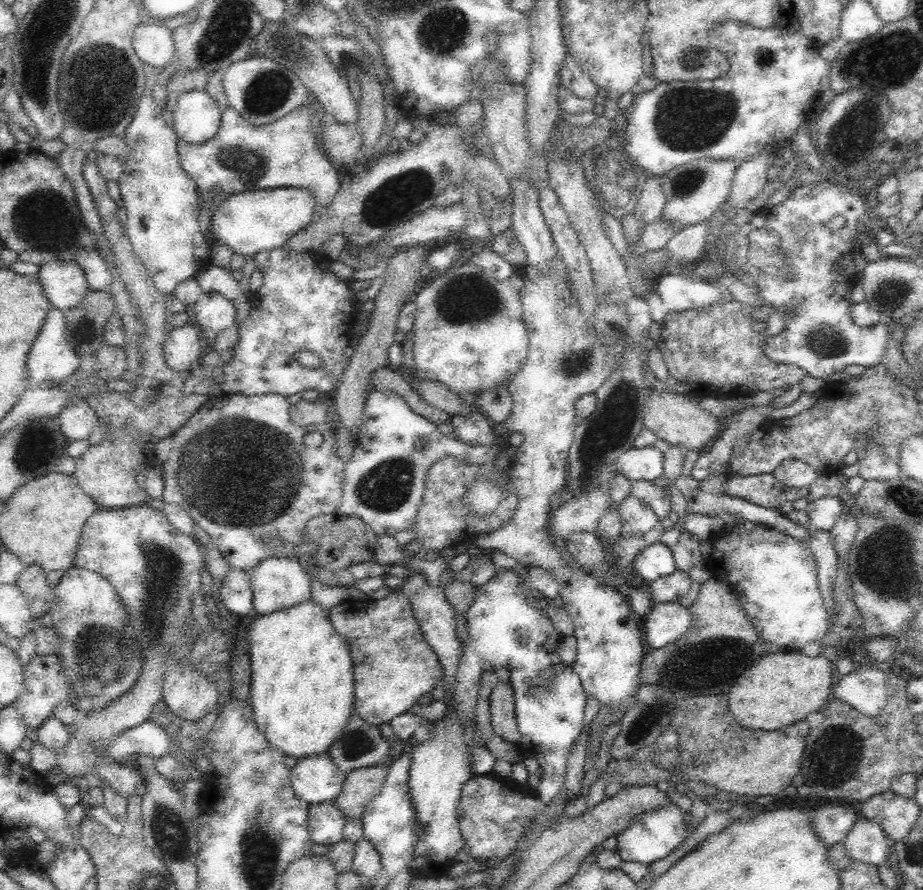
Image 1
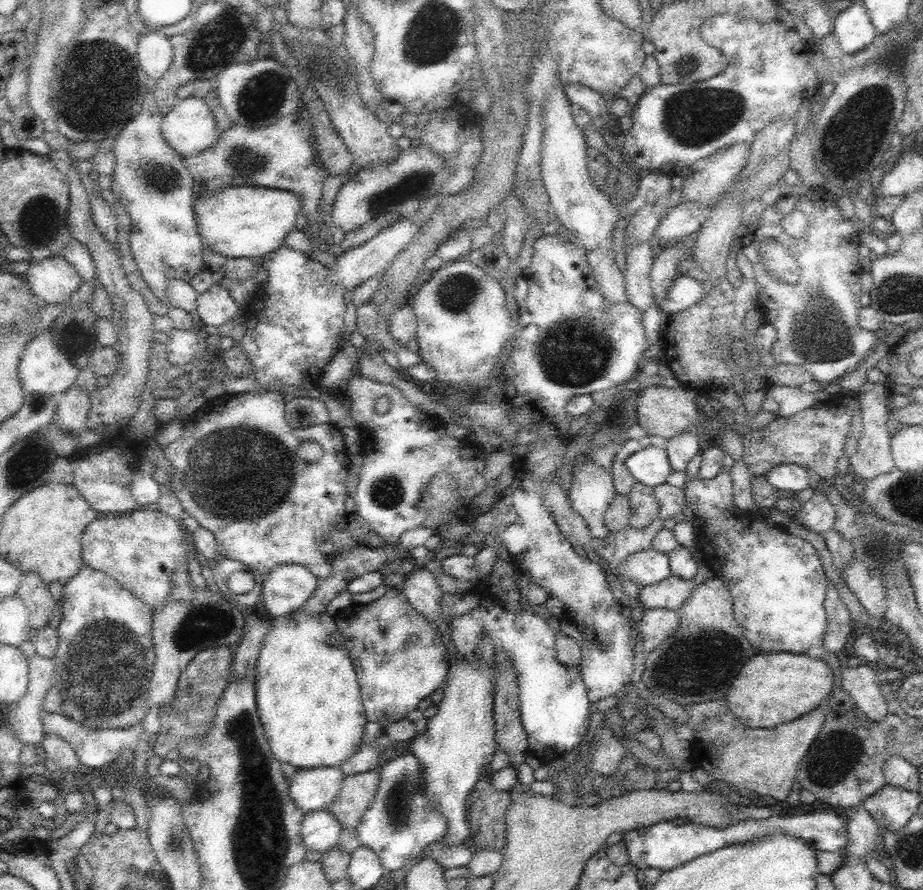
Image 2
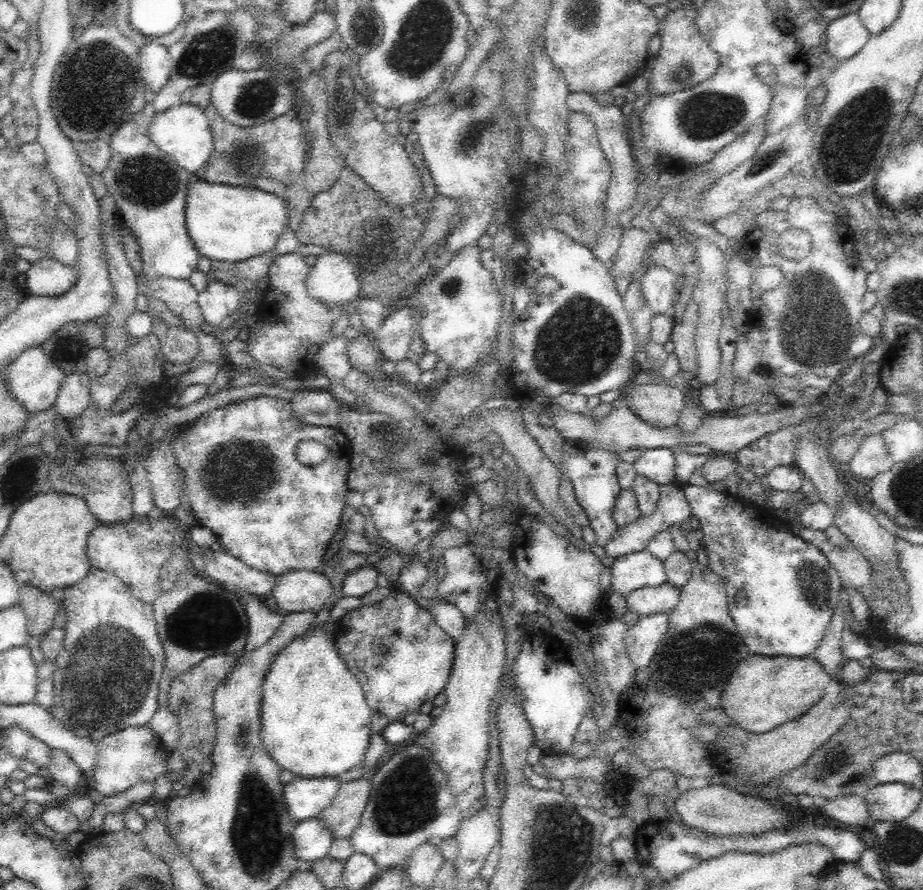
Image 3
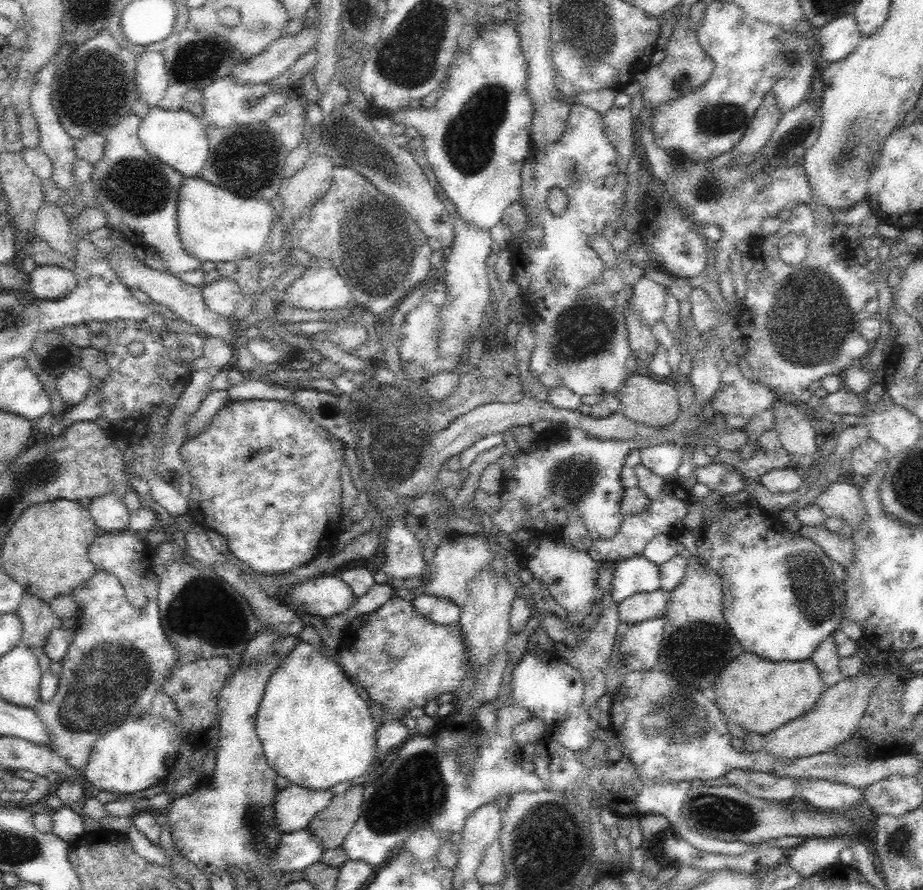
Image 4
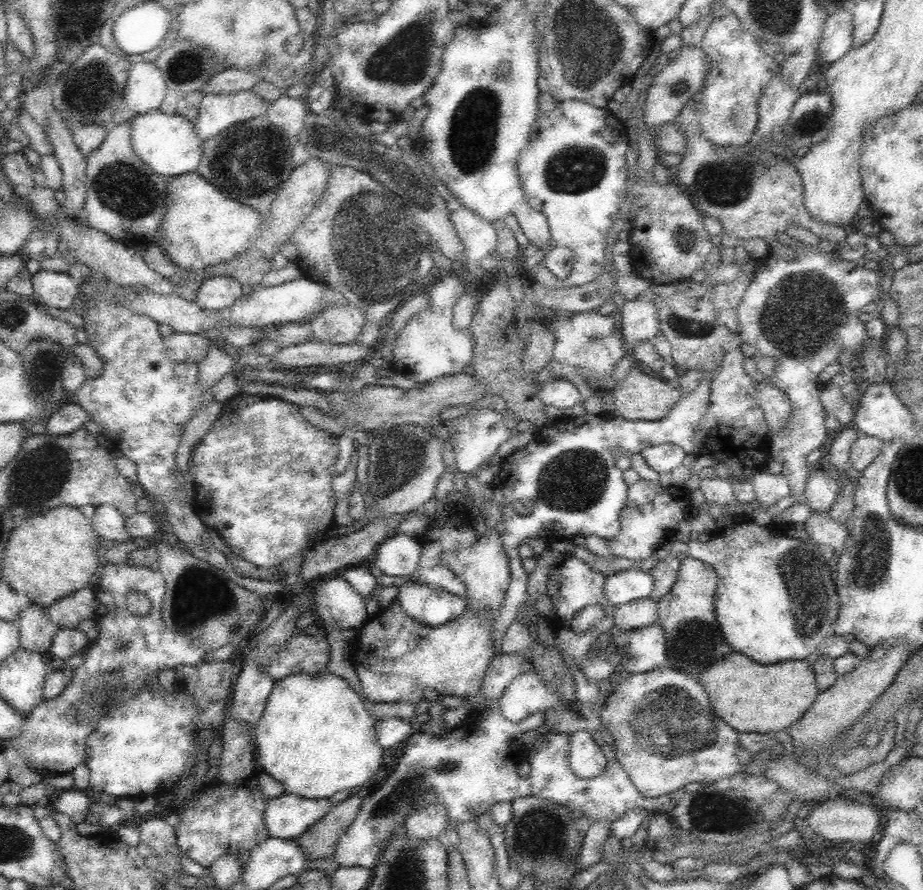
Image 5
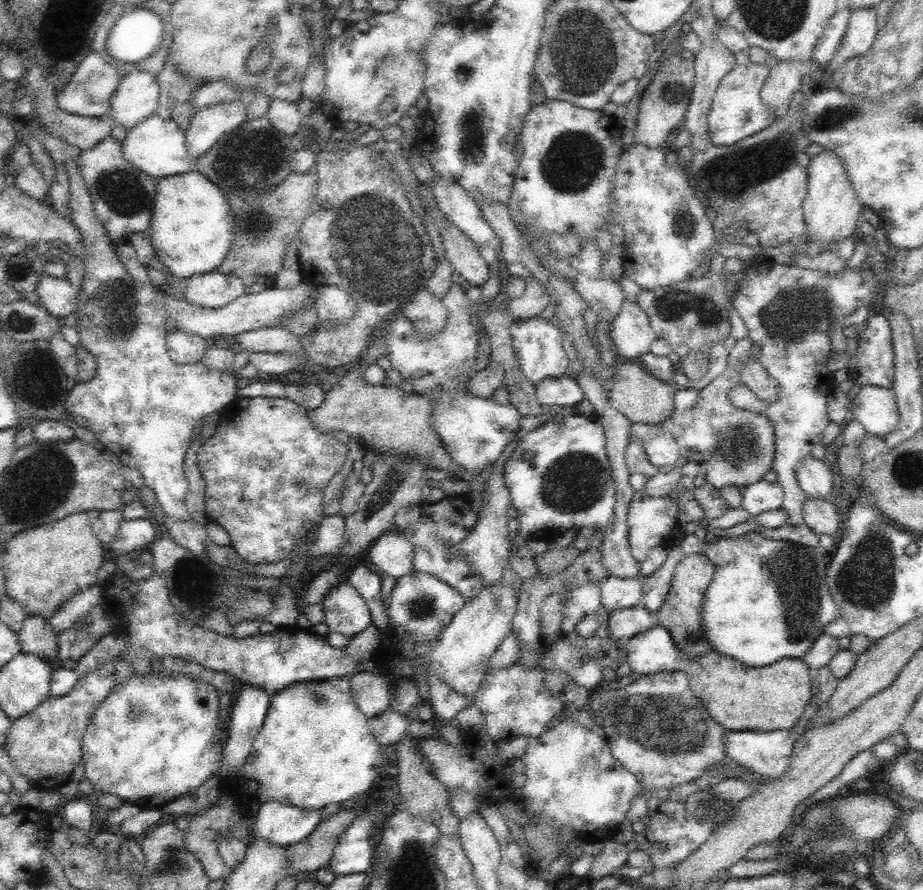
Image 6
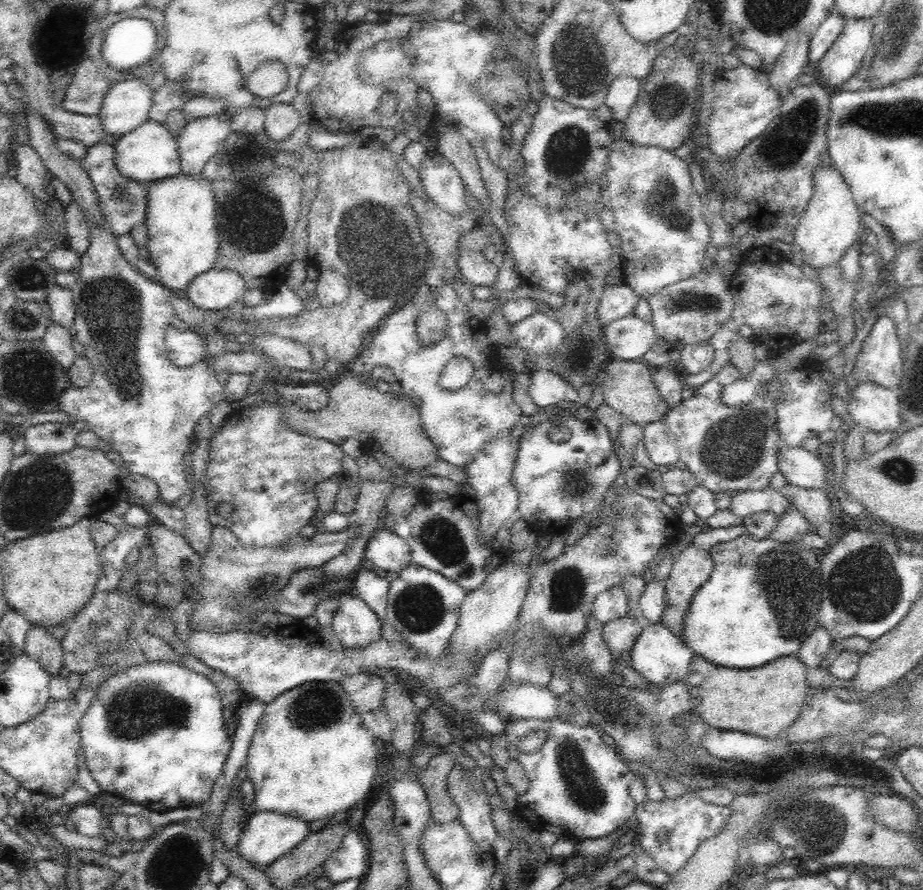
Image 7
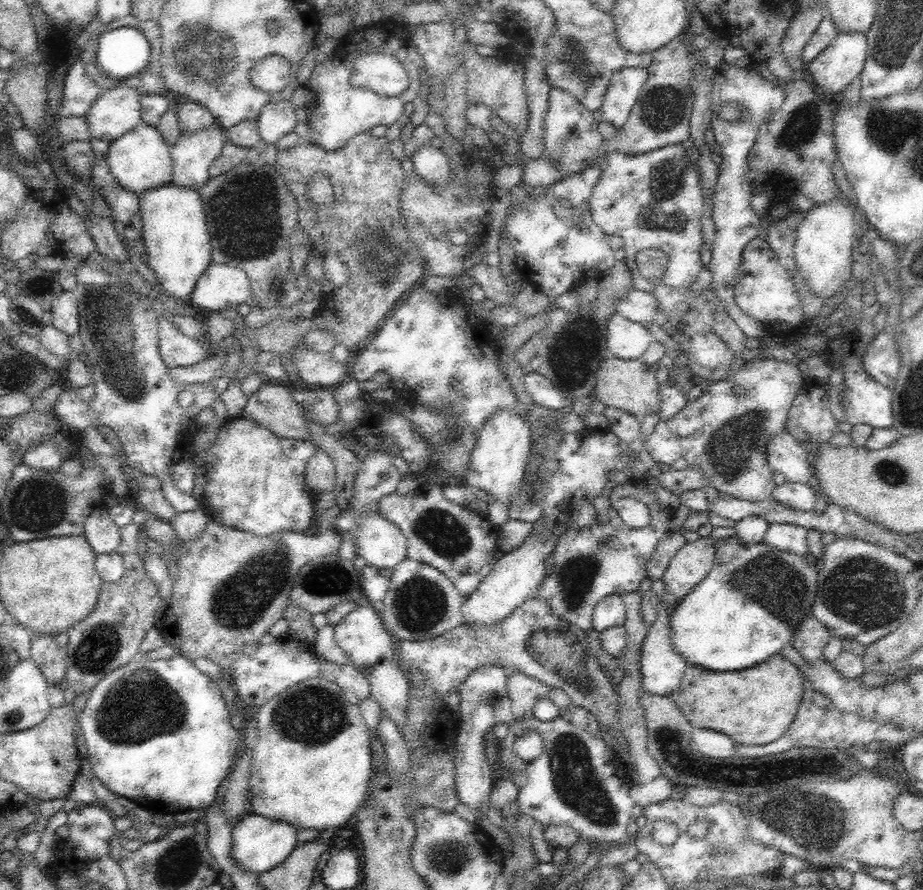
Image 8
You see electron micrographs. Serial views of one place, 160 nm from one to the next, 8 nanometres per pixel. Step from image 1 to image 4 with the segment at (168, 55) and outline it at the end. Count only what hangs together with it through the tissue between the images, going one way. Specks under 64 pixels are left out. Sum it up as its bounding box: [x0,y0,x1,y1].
[135,48,169,107]

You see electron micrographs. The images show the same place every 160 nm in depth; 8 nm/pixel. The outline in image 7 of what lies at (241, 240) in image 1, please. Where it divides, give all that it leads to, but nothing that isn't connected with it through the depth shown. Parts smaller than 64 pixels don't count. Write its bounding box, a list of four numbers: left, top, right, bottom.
[145,173,219,291]

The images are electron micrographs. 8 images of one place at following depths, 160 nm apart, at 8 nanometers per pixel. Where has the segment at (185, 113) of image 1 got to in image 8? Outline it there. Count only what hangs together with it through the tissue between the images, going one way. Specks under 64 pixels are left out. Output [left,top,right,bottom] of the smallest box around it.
[105,121,173,193]

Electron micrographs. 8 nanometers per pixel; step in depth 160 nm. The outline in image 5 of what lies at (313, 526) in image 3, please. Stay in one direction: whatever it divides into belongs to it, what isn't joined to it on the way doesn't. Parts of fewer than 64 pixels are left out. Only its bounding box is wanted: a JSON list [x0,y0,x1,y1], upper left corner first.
[188,392,339,566]

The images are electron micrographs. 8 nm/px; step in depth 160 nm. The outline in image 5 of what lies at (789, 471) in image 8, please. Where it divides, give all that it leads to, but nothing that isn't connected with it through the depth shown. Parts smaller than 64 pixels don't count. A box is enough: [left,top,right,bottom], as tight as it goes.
[803,470,841,512]

